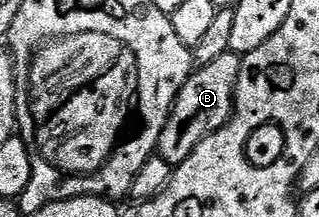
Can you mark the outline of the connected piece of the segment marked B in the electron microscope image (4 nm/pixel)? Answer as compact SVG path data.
M225 54L212 64L199 66L191 73L190 79L178 93L174 109L166 122L164 132L158 141L157 153L171 167L180 165L186 157L212 132L219 130L234 112L234 89L240 76L241 57L237 54Z

